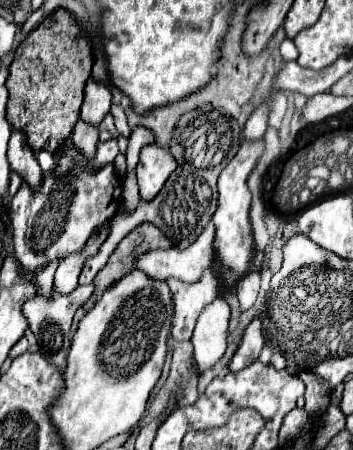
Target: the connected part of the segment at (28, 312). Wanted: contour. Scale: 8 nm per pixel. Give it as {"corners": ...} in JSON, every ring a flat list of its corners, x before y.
{"corners":[[77,285,71,293,49,293,49,295,41,295,39,289,35,291,35,295,31,299,25,301,23,305,23,315,29,321,29,329,35,333,37,343,39,343,39,351,43,353,43,357,47,361,51,361,55,367,63,369,65,367,65,357,69,351,69,329,71,329,71,321,75,311,93,295,93,285]]}

